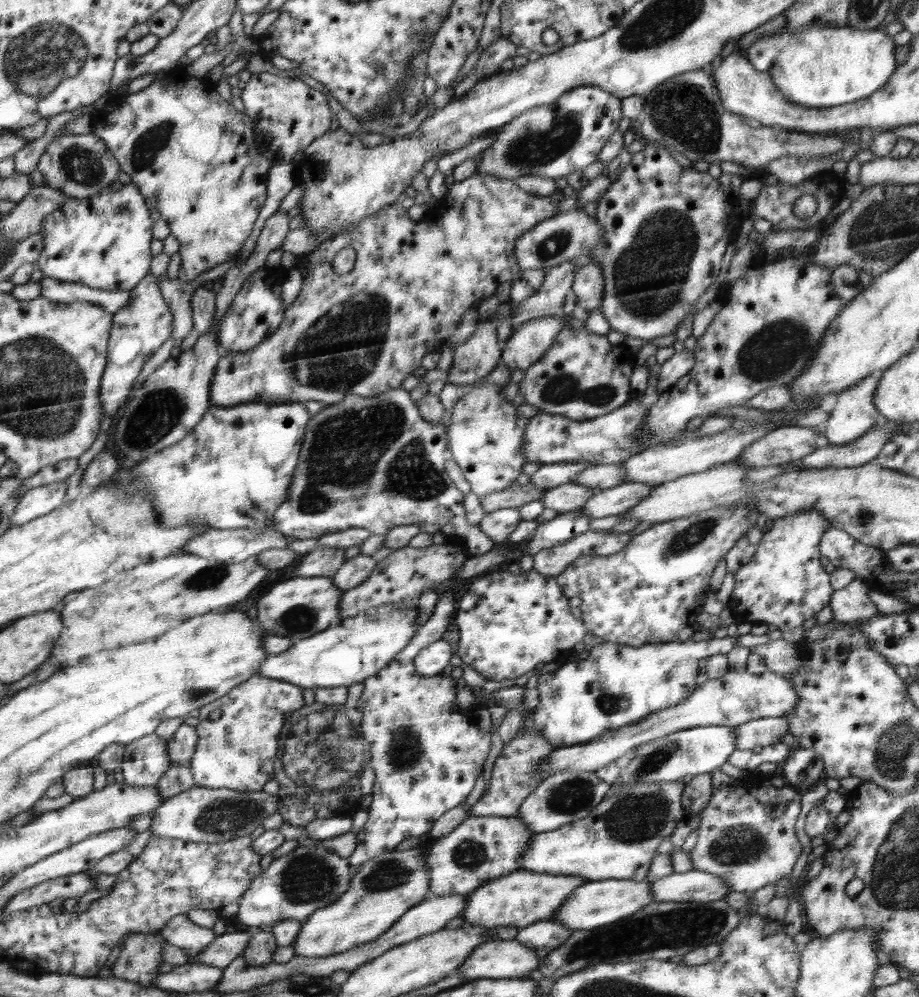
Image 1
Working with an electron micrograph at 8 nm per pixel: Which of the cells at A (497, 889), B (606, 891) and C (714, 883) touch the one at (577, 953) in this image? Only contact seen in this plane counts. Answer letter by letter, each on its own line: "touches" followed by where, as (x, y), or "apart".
A: apart
B: touches (615, 920)
C: touches (688, 900)

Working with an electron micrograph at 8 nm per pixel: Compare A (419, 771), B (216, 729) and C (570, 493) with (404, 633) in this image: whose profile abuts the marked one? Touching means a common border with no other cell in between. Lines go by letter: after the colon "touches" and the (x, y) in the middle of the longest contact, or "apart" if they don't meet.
A: touches (394, 656)
B: touches (281, 679)
C: apart

